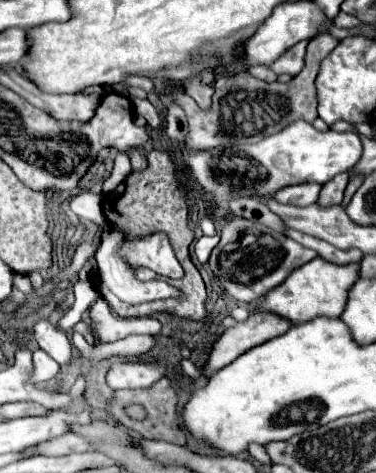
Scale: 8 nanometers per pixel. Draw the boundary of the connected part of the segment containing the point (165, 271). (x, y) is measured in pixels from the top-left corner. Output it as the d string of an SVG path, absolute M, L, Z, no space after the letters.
M105 221L103 229L101 229L101 245L95 253L95 259L99 263L97 279L123 302L135 305L145 303L145 301L181 296L178 289L165 281L141 282L133 273L137 267L149 267L149 269L157 271L159 275L170 279L180 279L184 276L184 270L179 265L165 233L151 233L151 235L145 235L145 237L139 237L139 239L129 239L121 231L113 229L111 223Z

